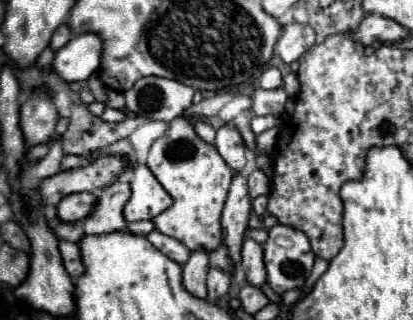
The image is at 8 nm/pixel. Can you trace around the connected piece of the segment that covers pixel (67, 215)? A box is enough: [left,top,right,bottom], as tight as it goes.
[56,193,96,223]

